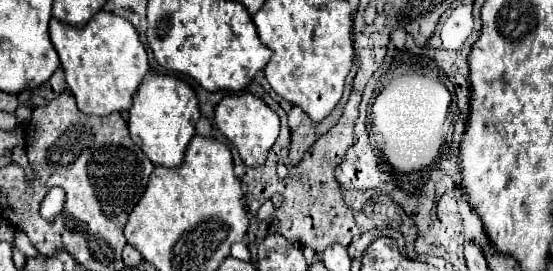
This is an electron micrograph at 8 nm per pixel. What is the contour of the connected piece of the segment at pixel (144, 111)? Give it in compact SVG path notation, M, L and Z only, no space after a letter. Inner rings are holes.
M154 74L142 80L134 104L128 110L130 138L144 150L144 154L160 166L180 166L184 160L186 146L194 136L196 122L200 118L198 98L194 90L176 76Z

